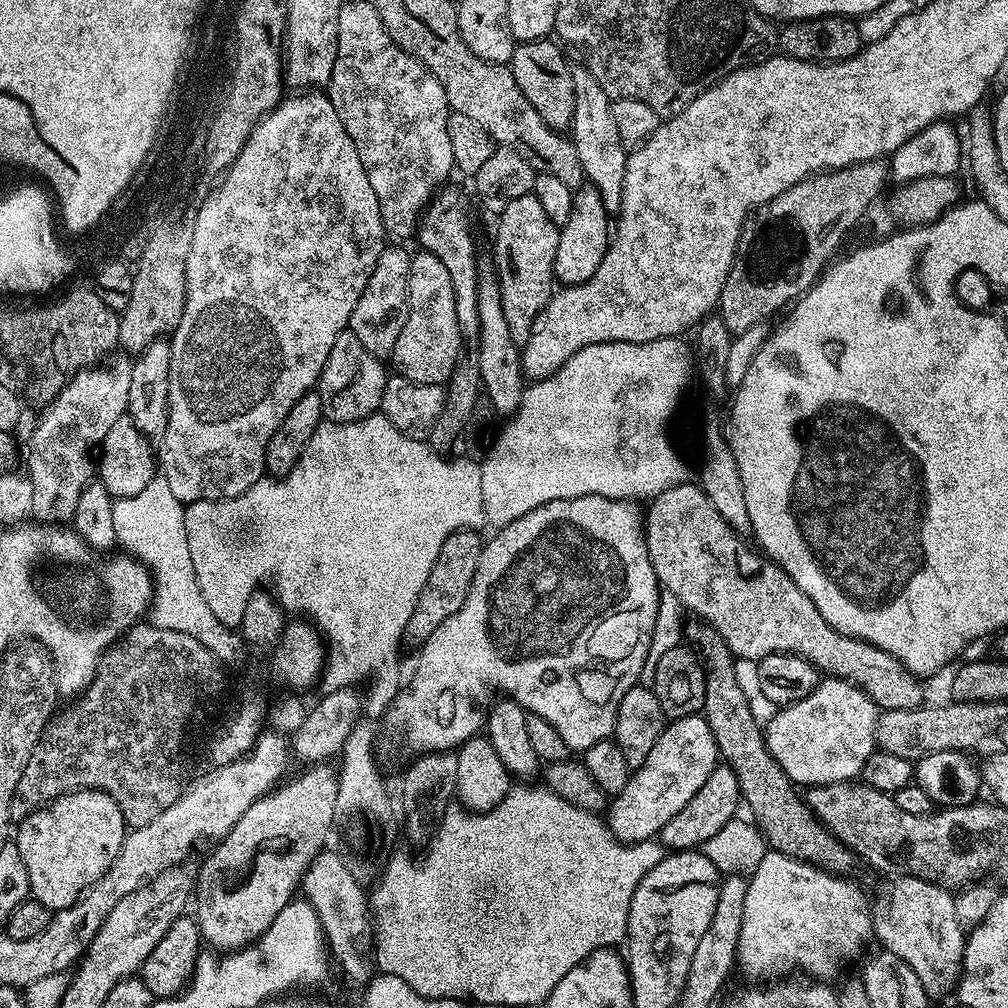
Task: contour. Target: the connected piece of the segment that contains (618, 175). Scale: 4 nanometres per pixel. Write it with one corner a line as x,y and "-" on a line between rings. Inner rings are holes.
583,66
572,68
574,78
574,118
570,129
570,139
574,150
578,150
578,162
582,162
584,179
591,187
602,194
602,206
606,206
609,214
620,211
623,182
626,178
626,162
628,152
620,143
615,116
612,113
613,101
598,86
598,82
588,69

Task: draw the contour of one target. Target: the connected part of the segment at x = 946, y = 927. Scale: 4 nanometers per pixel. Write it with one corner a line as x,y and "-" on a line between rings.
911,874
897,875
897,880
870,904
872,914
872,936
880,939
879,947
885,952
894,954
918,974
918,982
926,990
930,998
944,996
953,991
957,980
960,979
960,970
964,967
964,942
966,929
960,925
954,911
954,895
943,884
934,880
925,880
922,876

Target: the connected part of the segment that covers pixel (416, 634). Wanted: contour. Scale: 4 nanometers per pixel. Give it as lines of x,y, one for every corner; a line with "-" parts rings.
470,528
450,534
446,542
442,542
442,550
438,550
438,558
430,570
430,578
426,578
426,586
422,586
422,594
418,594
418,602
414,606
414,614
410,614
410,622
404,627
403,643
419,646
450,618
450,614
458,614
462,602
466,602
466,594
470,590
470,582
474,582
474,570
478,570
478,558
482,554
485,541
480,540
481,533

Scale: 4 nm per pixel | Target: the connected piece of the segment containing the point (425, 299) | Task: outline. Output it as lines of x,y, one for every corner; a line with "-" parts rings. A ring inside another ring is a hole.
417,251
410,262
410,290
408,291
408,313
406,326
402,326
402,334
398,334
398,342
394,342
391,363
396,363
395,371
399,375
423,384
447,385
452,377
454,366
462,351
462,341
458,330
458,313
454,310
454,286
450,282
450,273
442,266
437,256

